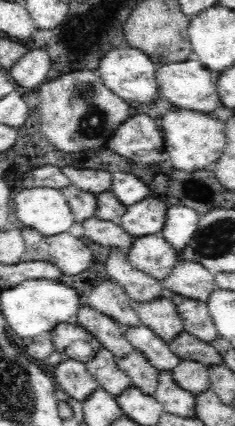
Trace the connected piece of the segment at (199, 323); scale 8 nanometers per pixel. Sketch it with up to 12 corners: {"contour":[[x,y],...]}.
{"contour":[[163,287],[175,303],[184,331],[206,343],[219,336],[206,302]]}

